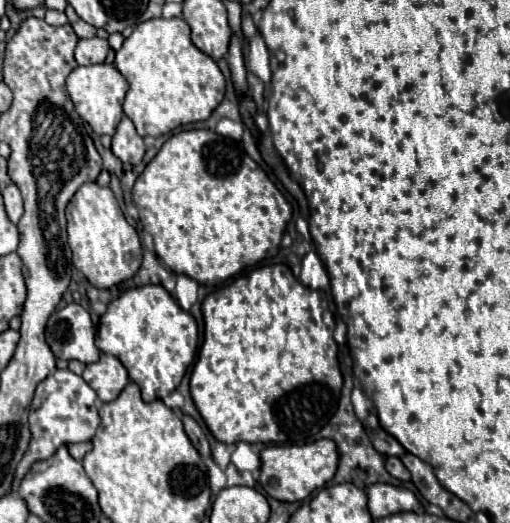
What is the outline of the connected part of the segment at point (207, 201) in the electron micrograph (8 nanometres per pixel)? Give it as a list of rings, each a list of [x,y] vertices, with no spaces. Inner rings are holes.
[[[183,130],[173,134],[157,152],[157,156],[145,166],[143,174],[137,178],[135,186],[133,186],[133,204],[137,200],[137,210],[139,210],[139,222],[142,224],[142,231],[149,232],[153,236],[153,244],[155,244],[155,254],[159,256],[159,260],[175,274],[185,274],[193,280],[197,280],[199,284],[205,286],[219,286],[223,284],[227,278],[233,278],[235,274],[243,272],[245,268],[251,268],[255,264],[259,264],[265,258],[273,258],[279,252],[279,244],[281,244],[281,236],[284,235],[286,225],[292,216],[292,208],[282,193],[275,188],[275,184],[269,180],[269,176],[263,172],[263,168],[243,150],[243,146],[235,140],[229,140],[217,132],[211,130]]]

